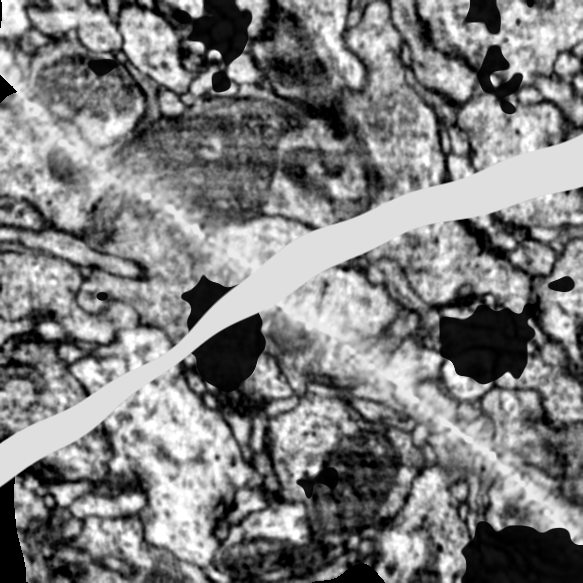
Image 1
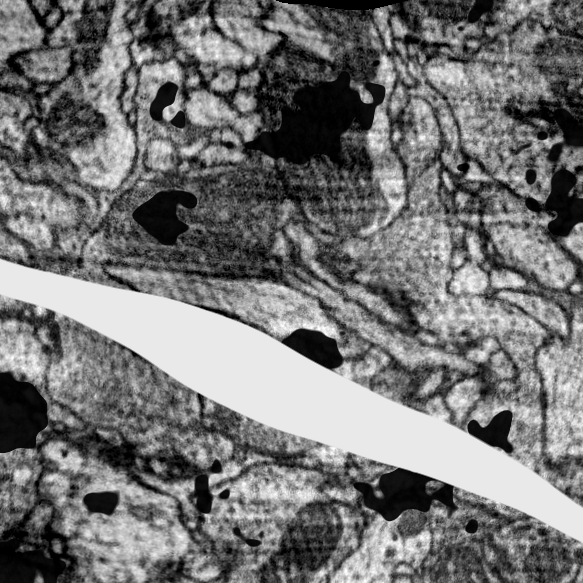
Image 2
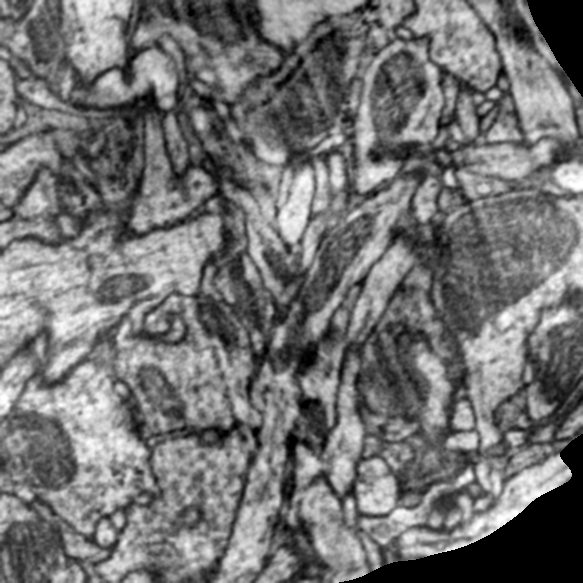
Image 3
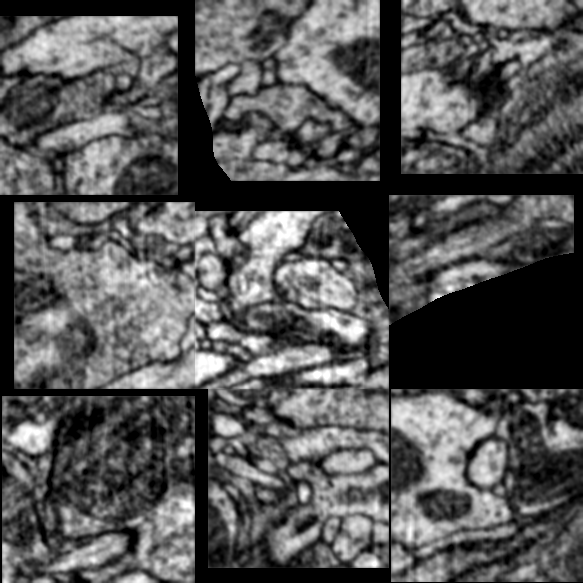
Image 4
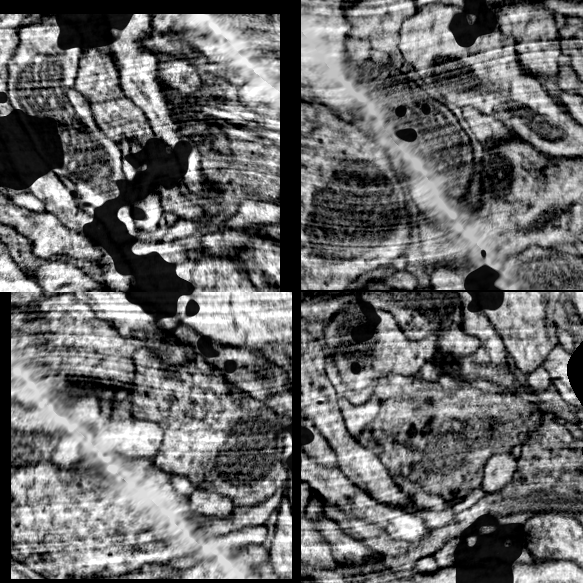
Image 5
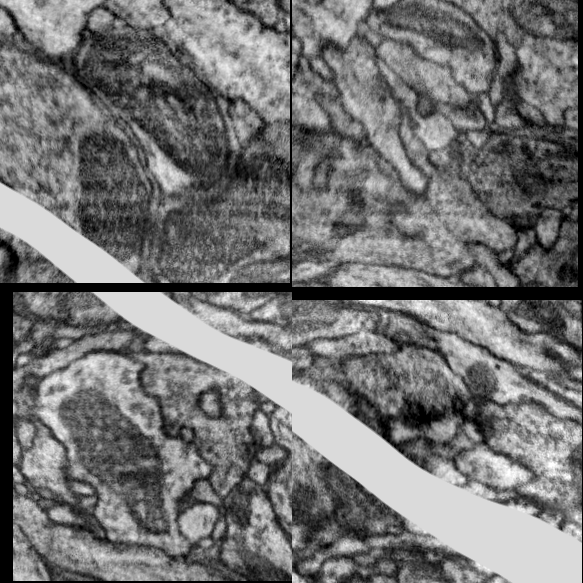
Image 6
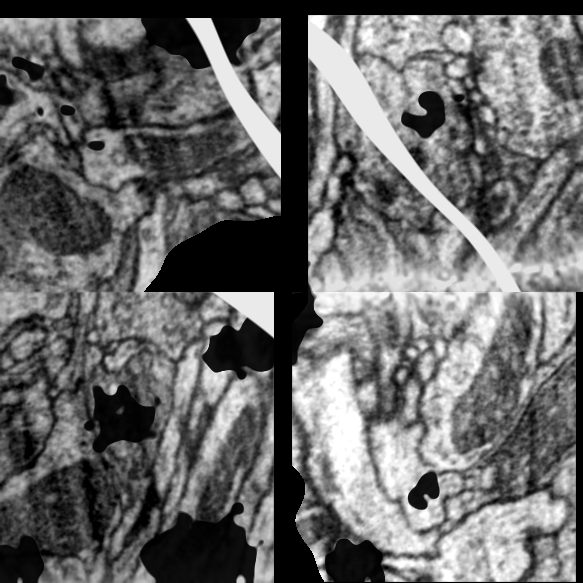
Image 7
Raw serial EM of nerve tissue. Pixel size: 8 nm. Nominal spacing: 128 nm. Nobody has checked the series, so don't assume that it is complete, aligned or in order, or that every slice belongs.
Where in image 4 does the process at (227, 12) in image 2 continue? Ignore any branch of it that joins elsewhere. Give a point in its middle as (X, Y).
(531, 2)

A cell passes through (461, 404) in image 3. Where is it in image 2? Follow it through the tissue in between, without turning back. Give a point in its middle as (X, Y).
(543, 309)

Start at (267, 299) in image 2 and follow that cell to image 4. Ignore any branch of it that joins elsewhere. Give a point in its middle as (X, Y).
(73, 48)

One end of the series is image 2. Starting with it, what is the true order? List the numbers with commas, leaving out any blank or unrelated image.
2, 1, 4, 6, 5, 7, 3

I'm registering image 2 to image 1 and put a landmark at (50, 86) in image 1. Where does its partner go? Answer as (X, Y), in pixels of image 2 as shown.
(62, 134)

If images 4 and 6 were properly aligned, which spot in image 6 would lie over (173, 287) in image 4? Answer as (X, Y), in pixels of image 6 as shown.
(488, 228)

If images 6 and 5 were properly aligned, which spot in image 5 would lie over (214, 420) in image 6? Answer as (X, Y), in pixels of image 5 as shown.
(147, 104)

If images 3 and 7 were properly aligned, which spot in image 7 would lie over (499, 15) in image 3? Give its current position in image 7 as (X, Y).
(353, 452)

